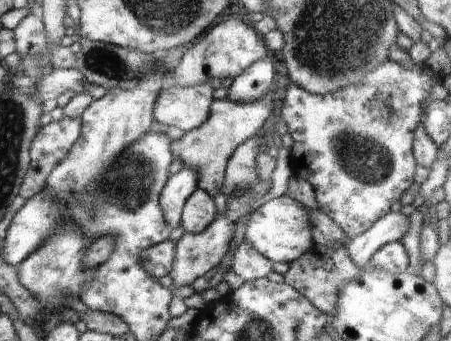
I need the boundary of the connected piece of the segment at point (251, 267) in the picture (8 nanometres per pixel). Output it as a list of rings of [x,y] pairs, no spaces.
[[[244,240],[234,252],[230,269],[244,281],[266,278],[272,271],[273,263]]]

